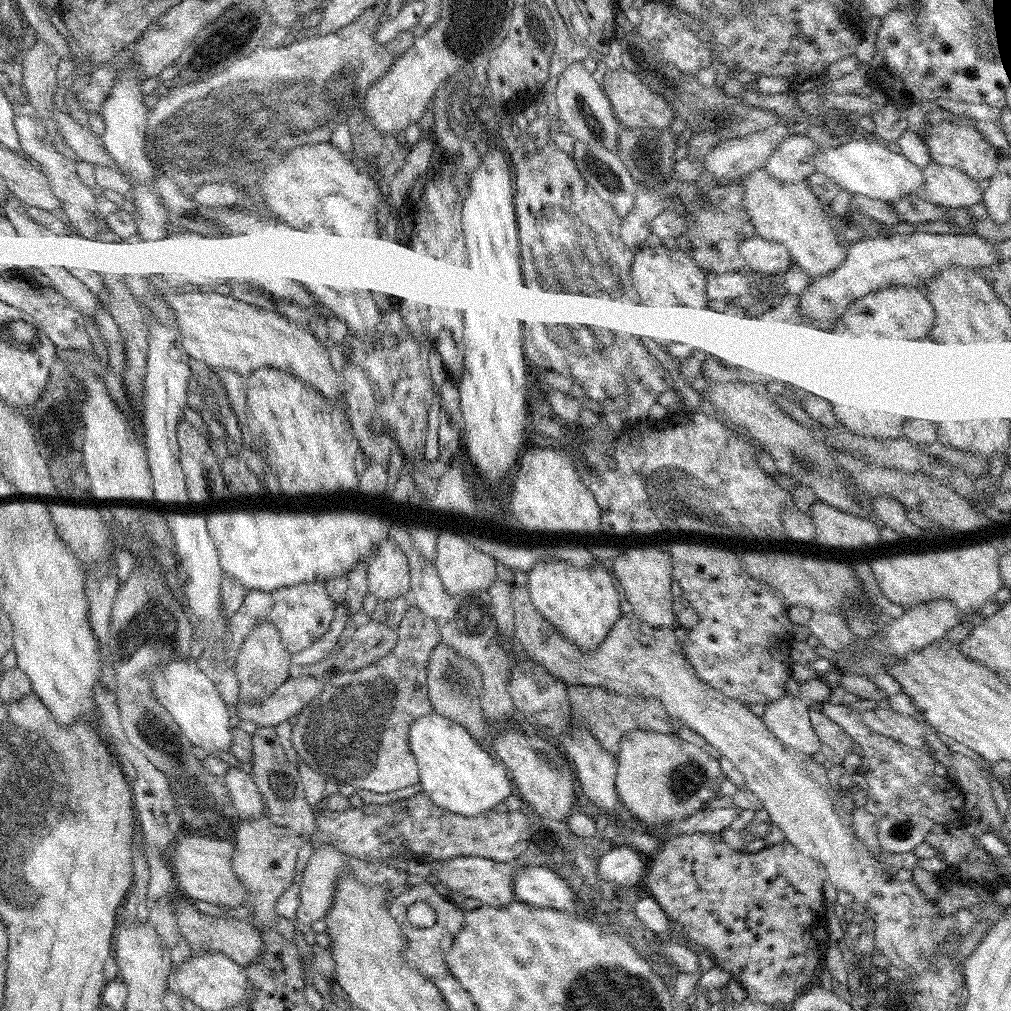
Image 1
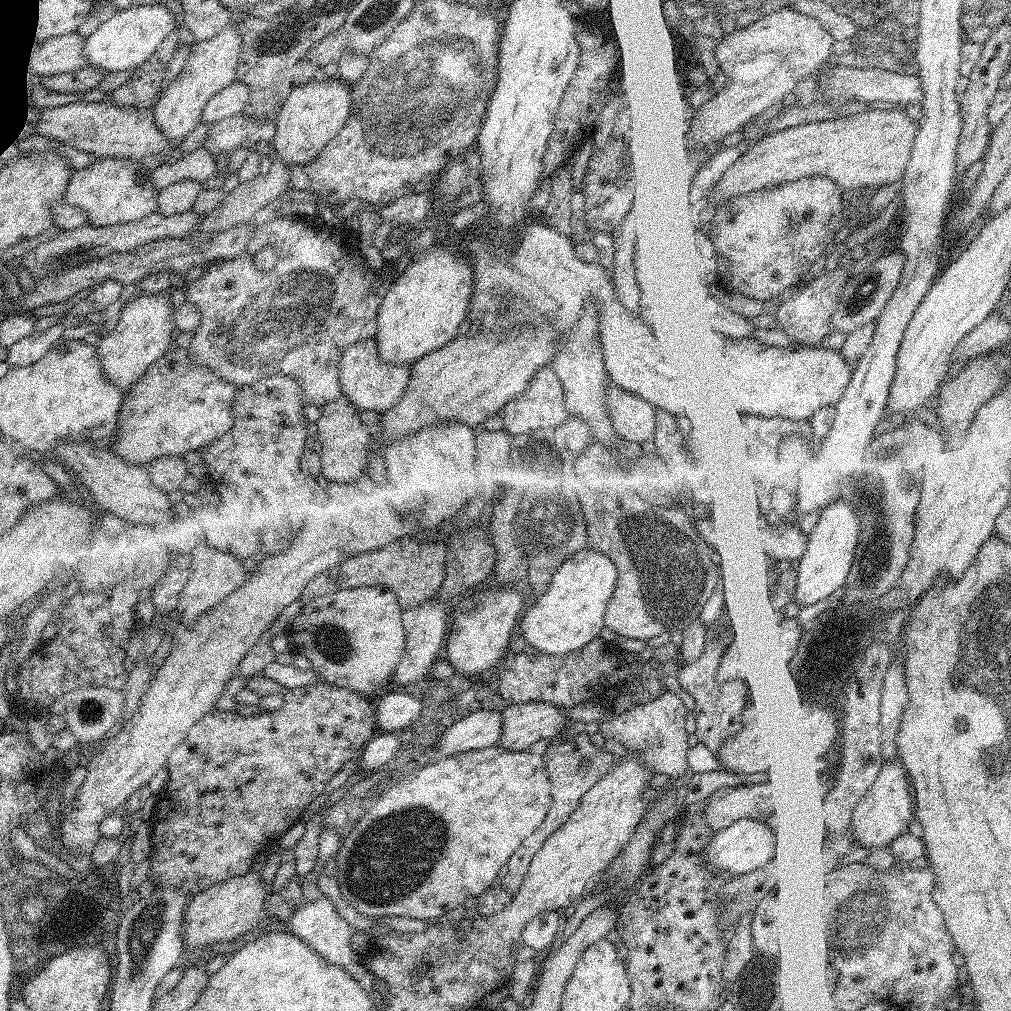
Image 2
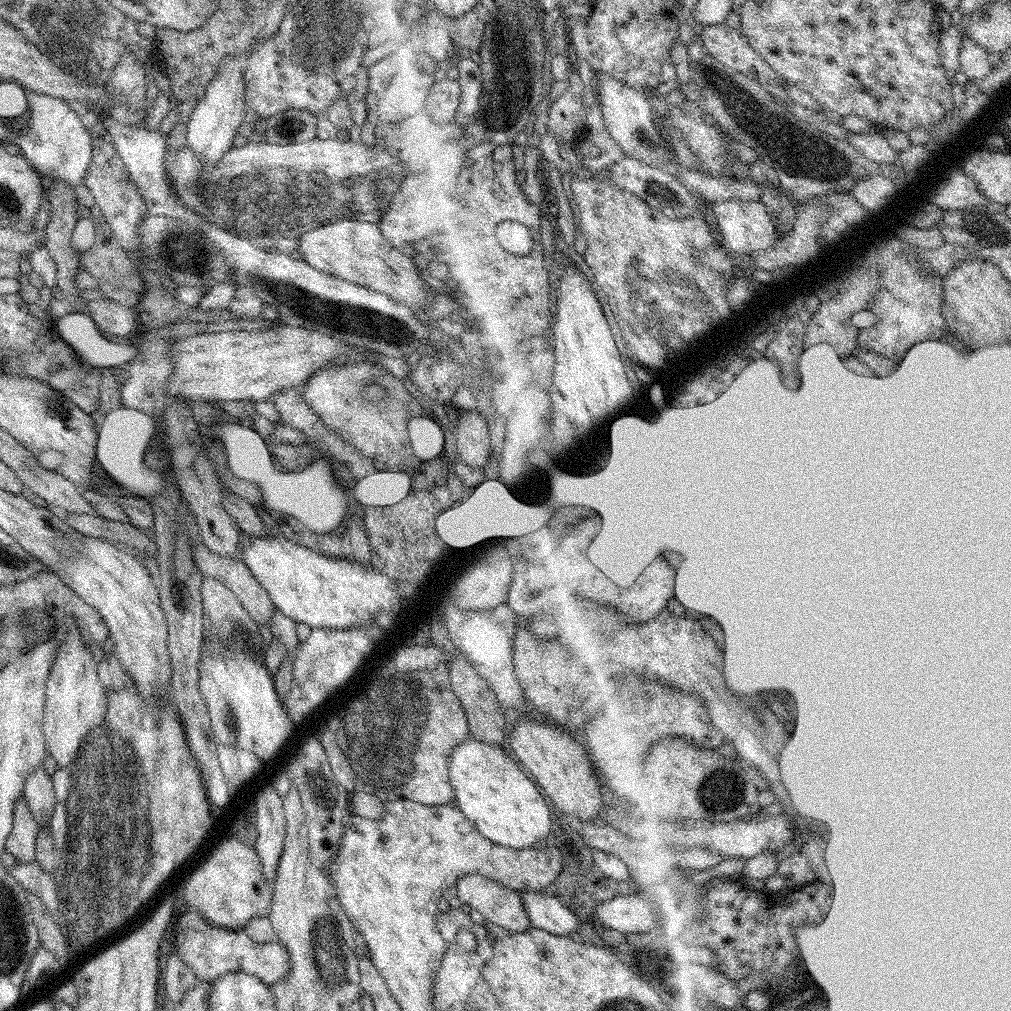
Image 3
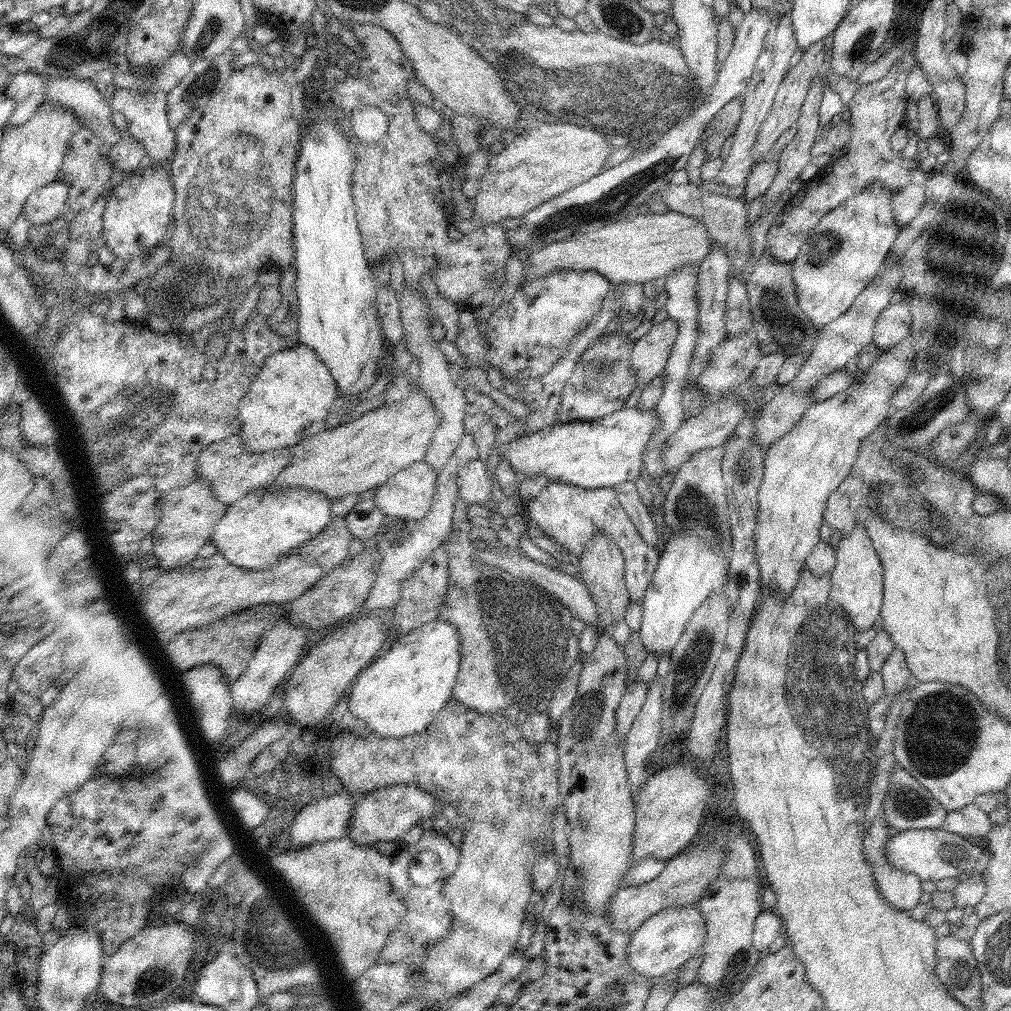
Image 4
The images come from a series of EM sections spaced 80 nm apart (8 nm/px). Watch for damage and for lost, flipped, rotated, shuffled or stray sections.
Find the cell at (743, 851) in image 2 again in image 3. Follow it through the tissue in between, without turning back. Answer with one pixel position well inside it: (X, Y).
(238, 1002)

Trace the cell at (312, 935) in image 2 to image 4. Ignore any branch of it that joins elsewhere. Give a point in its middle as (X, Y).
(224, 983)

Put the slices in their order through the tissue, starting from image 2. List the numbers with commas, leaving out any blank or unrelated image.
2, 1, 4, 3

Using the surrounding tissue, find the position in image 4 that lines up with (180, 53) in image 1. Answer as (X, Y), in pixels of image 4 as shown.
(651, 10)

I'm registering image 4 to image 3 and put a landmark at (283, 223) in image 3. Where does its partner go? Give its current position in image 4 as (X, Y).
(634, 124)

